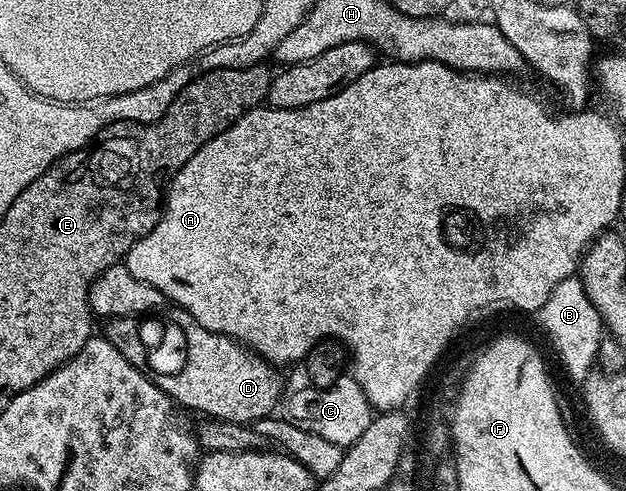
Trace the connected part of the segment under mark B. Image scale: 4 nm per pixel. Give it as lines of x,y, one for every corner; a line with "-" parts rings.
577,275
558,283
557,288
549,295
549,300
537,313
542,329
549,335
554,349
563,365
564,371
581,383
594,368
594,361
601,343
604,325
596,307
588,299
583,281

